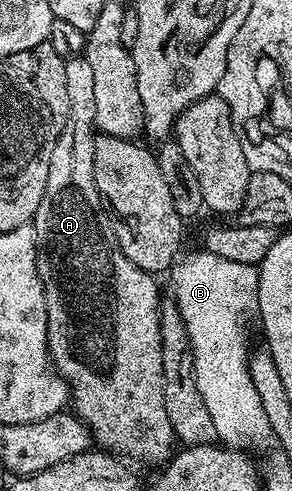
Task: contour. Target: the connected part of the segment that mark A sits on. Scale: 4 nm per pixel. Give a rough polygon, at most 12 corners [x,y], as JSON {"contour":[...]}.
{"contour":[[86,57],[33,219],[47,351],[96,447],[163,464],[156,275],[93,172]]}

